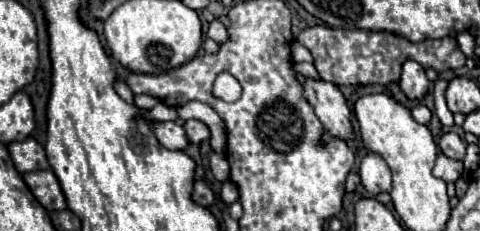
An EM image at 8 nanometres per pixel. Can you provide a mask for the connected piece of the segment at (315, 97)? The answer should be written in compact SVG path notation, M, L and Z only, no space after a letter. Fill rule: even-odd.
M306 78L302 82L304 98L312 104L316 116L326 128L326 138L352 138L352 124L350 124L350 110L342 92L334 84L326 84L322 80Z

